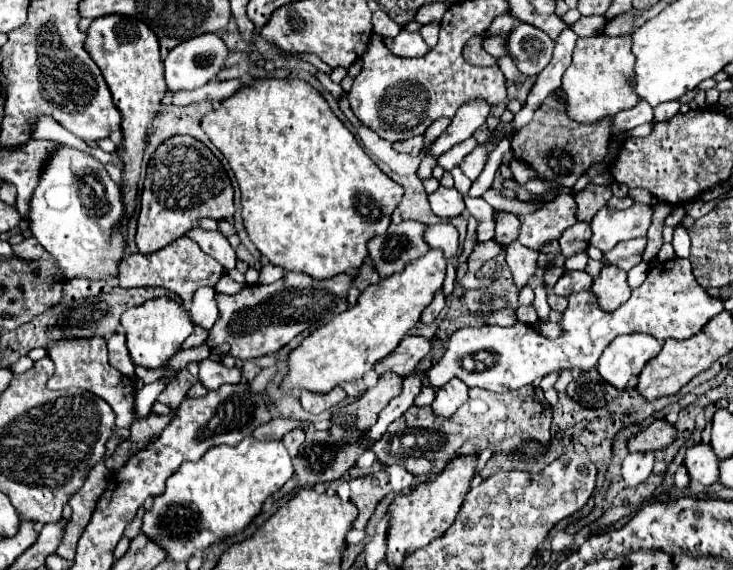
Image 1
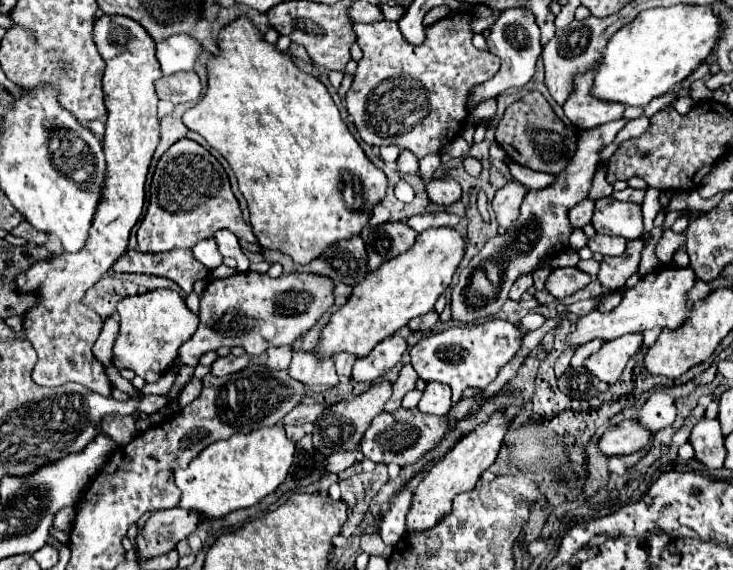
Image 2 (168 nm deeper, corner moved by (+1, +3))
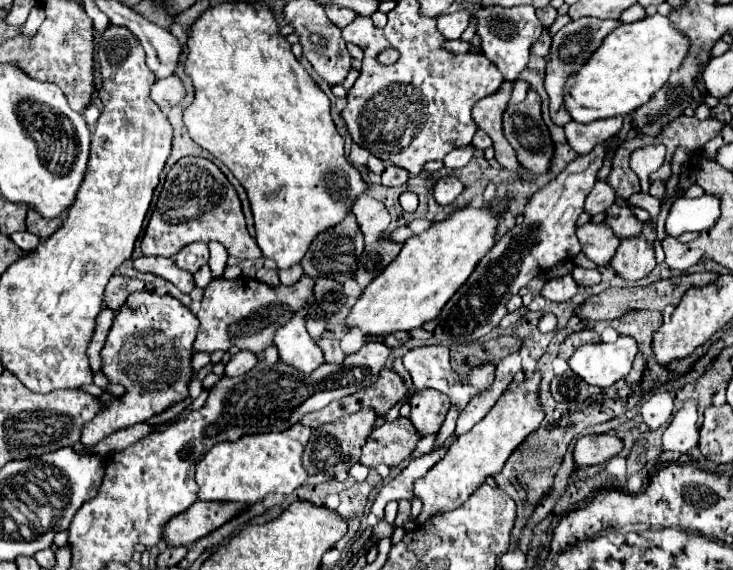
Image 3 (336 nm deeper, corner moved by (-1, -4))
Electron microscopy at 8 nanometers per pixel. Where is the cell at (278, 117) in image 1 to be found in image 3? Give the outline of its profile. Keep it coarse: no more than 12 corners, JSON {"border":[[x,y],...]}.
{"border":[[264,4],[190,28],[190,138],[284,270],[368,190]]}

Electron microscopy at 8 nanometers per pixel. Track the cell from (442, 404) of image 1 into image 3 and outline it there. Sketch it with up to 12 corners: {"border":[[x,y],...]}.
{"border":[[416,390],[412,424],[422,436],[438,434],[450,408],[446,394]]}

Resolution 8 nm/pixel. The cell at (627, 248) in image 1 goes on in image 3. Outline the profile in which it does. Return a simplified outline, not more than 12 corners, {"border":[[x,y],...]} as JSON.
{"border":[[604,224],[576,230],[582,252],[608,266],[620,246]]}

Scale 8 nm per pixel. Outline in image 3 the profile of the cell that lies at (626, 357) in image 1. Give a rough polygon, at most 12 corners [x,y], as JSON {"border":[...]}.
{"border":[[636,340],[580,346],[568,364],[608,388],[630,372]]}

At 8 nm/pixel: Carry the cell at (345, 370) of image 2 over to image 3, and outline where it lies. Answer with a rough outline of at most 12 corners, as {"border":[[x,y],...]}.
{"border":[[320,338],[326,362],[340,362],[346,358],[338,340]]}

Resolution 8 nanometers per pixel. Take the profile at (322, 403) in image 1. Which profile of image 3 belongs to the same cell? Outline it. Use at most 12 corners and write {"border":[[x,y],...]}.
{"border":[[304,312],[280,332],[280,362],[312,374],[324,352],[308,336]]}

